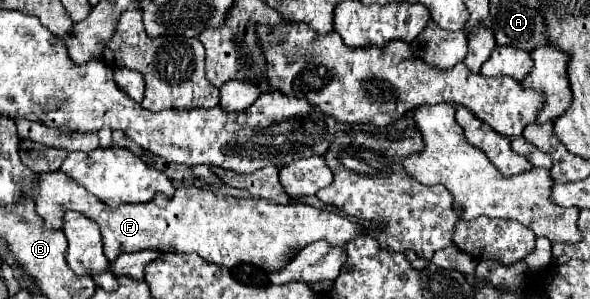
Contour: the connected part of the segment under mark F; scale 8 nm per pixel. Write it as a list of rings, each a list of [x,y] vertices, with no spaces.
[[[52,171],[52,173],[40,173],[38,189],[32,195],[36,201],[36,213],[44,219],[46,227],[50,227],[50,229],[60,229],[62,207],[78,211],[78,213],[86,215],[88,219],[92,219],[100,227],[104,255],[108,257],[108,261],[114,261],[122,253],[144,251],[144,249],[162,251],[162,253],[178,251],[178,253],[198,253],[202,259],[206,259],[206,263],[214,263],[214,265],[220,265],[226,269],[232,269],[240,263],[252,263],[252,265],[258,265],[272,273],[272,271],[284,269],[298,249],[302,249],[314,241],[326,239],[332,247],[342,247],[350,239],[368,235],[368,231],[364,227],[354,225],[346,217],[330,213],[330,211],[322,211],[322,209],[306,205],[306,203],[292,201],[288,205],[278,205],[278,203],[270,203],[266,199],[252,199],[252,197],[238,199],[238,197],[230,197],[230,195],[214,195],[212,191],[204,191],[194,185],[178,187],[171,198],[156,195],[150,203],[122,205],[122,207],[110,209],[102,201],[98,201],[94,195],[90,195],[84,187],[74,183],[74,179],[70,179],[68,175],[62,175],[62,171]]]

